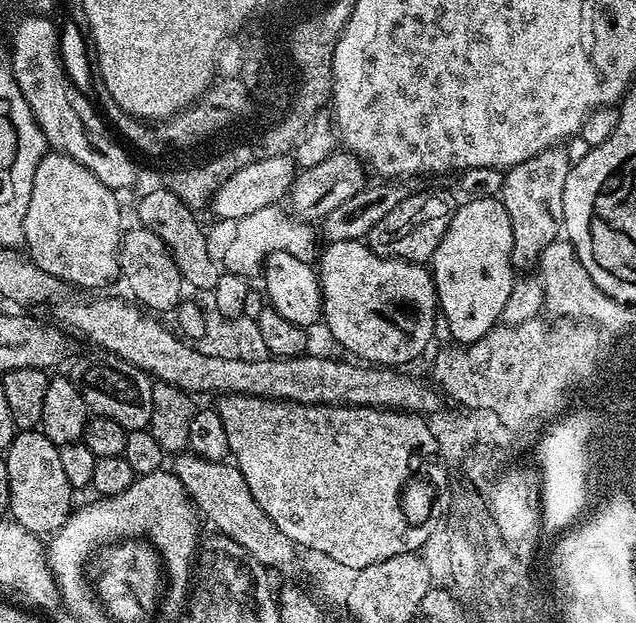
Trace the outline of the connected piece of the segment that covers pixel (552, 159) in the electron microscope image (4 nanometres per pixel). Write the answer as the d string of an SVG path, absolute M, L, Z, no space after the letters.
M564 146L547 148L534 154L534 158L526 158L526 162L518 162L518 166L504 172L498 199L506 206L506 214L510 214L513 269L535 269L542 250L546 250L550 242L561 239L564 231L562 193L566 191L566 178L572 174L574 163L566 149Z

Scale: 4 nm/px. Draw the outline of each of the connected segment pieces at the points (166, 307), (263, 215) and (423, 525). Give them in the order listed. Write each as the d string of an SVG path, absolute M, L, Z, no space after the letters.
M135 226L120 237L120 276L132 291L131 299L153 313L171 313L180 307L186 296L186 285L178 266L162 238L143 226Z
M273 206L266 210L257 210L255 214L246 214L246 218L235 221L232 237L228 240L228 245L224 248L224 260L222 256L222 264L229 273L236 273L247 278L254 277L256 272L259 273L264 267L264 260L270 254L275 252L285 252L286 254L294 254L294 258L302 258L303 260L312 262L317 259L318 247L316 248L316 236L318 240L318 232L316 232L311 223L307 220L300 220L292 215L291 211L285 210L283 207Z
M225 395L225 396L224 396L224 397L223 397L223 399L221 399L221 400L224 400L224 401L222 401L222 402L221 402L221 404L218 404L218 411L219 411L219 414L220 414L220 417L221 417L221 418L222 418L222 426L226 426L226 442L227 442L227 443L228 443L228 451L229 451L229 453L230 453L230 456L231 456L231 459L232 459L232 460L233 460L233 461L234 461L234 463L235 463L235 465L236 465L236 469L238 469L238 471L239 471L239 472L240 472L240 473L241 473L241 474L242 474L242 478L246 478L246 486L250 486L250 494L254 494L254 502L258 502L258 506L262 506L262 510L266 510L266 518L270 518L270 522L274 522L274 526L278 526L278 530L282 530L282 534L286 534L286 538L290 538L290 539L291 539L291 540L292 540L292 542L293 542L293 544L295 544L295 545L296 545L296 547L297 547L297 549L300 549L300 550L304 550L304 548L309 548L309 550L310 550L310 551L312 551L312 552L317 552L317 554L318 554L318 555L320 555L320 556L325 556L325 558L326 558L326 559L328 559L328 560L330 560L330 562L331 562L331 563L332 563L332 564L333 564L333 565L336 565L336 564L338 564L338 563L342 563L342 564L343 564L343 566L348 566L348 567L350 567L350 568L352 568L352 569L353 569L353 570L359 570L359 569L361 569L361 568L365 568L365 567L366 567L366 566L374 566L374 562L386 562L386 558L394 558L394 557L395 557L395 556L401 556L401 555L402 555L402 554L406 554L406 553L407 553L407 552L415 552L415 553L419 553L419 550L420 550L420 548L421 548L421 547L422 547L422 546L423 546L423 543L424 543L424 542L426 542L426 538L428 538L428 537L429 537L429 535L430 535L430 532L431 532L431 531L434 531L434 530L437 530L437 528L438 528L438 524L437 524L437 521L439 521L439 520L440 520L440 519L441 519L441 517L443 517L443 516L444 516L444 514L445 514L445 507L446 507L446 501L447 501L447 500L448 500L448 498L449 498L449 493L450 493L450 483L449 483L449 484L448 484L448 475L449 475L449 473L448 473L448 472L447 472L447 471L446 471L446 468L437 468L437 463L436 463L436 462L435 462L435 460L434 460L434 459L435 459L435 458L436 458L436 449L434 449L434 448L432 448L432 447L433 447L433 444L434 444L434 443L433 443L433 440L432 440L432 438L431 438L431 436L430 436L430 434L429 434L429 433L426 433L426 432L425 432L425 431L427 431L427 430L428 430L428 429L429 429L429 421L428 421L428 420L427 420L427 419L425 419L425 417L424 417L424 416L423 416L423 415L420 415L420 414L417 414L417 413L415 413L415 412L407 412L407 411L396 411L396 410L395 410L395 409L393 409L393 408L369 408L369 407L352 407L352 406L351 406L351 405L349 405L349 404L295 404L295 403L294 403L294 402L290 402L290 401L289 401L289 400L267 400L267 399L266 399L266 398L262 398L262 397L261 397L261 396L229 396L229 395Z

